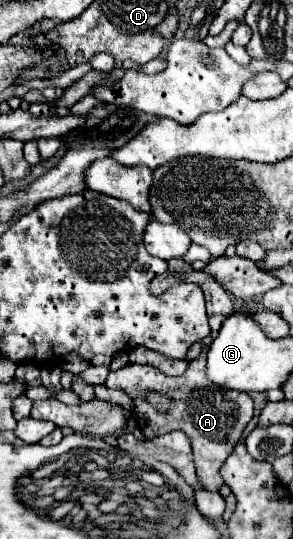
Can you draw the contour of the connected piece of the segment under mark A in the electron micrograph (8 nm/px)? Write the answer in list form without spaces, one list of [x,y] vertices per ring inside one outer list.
[[[203,347],[199,357],[189,361],[187,371],[177,377],[169,377],[151,365],[127,365],[119,371],[111,371],[105,385],[113,389],[123,389],[125,393],[143,393],[149,389],[165,391],[169,397],[173,397],[175,407],[167,413],[159,413],[141,397],[135,397],[133,403],[135,403],[135,413],[137,413],[137,425],[143,431],[145,439],[161,437],[167,431],[183,431],[191,441],[197,475],[203,487],[207,491],[219,491],[223,485],[223,479],[219,477],[219,467],[231,455],[231,451],[235,449],[235,445],[239,443],[243,435],[243,429],[253,419],[253,399],[247,393],[215,387],[215,383],[211,383],[205,377],[207,351],[209,347]]]

